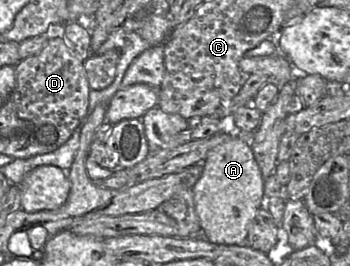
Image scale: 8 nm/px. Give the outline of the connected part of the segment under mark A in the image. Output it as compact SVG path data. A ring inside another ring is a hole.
M232 138L210 150L202 166L202 174L193 187L202 235L215 244L244 245L249 226L266 200L264 179L251 147L243 139Z

